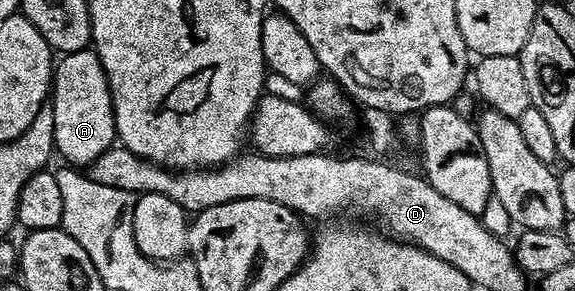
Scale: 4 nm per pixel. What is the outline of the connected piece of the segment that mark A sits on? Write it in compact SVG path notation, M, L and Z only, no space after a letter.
M85 49L70 52L58 59L54 65L54 74L51 81L51 107L55 118L54 149L59 156L63 156L66 163L83 168L102 156L116 141L116 124L114 122L113 97L110 94L109 80L102 68L102 62L96 51Z

